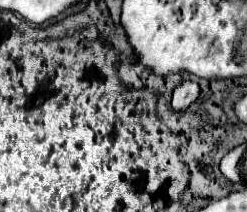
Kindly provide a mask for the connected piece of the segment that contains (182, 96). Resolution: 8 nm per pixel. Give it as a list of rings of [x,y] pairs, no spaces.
[[[182,81],[172,95],[172,107],[176,111],[184,111],[186,107],[190,107],[190,103],[194,103],[200,97],[200,89],[196,81]]]

